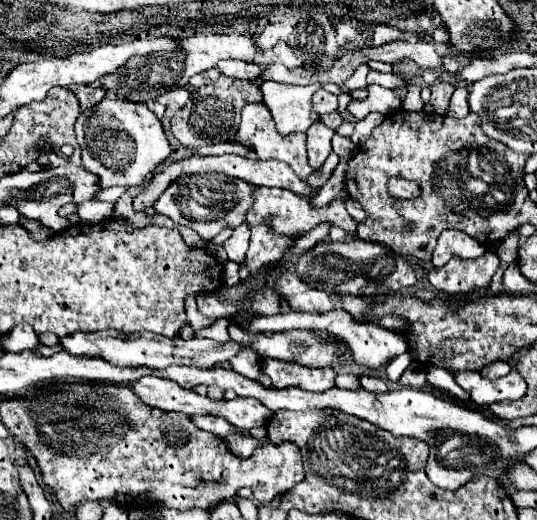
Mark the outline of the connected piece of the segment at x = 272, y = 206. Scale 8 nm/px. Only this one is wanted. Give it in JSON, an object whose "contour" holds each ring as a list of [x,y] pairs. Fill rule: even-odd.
{"contour":[[[255,187],[253,199],[255,199],[255,203],[245,215],[245,223],[249,227],[267,223],[271,227],[271,231],[285,235],[285,237],[295,237],[295,235],[303,235],[303,233],[311,231],[319,223],[331,223],[331,225],[341,227],[349,235],[357,235],[357,223],[349,217],[349,213],[345,209],[345,201],[341,201],[341,199],[335,199],[333,203],[315,209],[315,207],[311,207],[313,195],[295,195],[293,191],[285,191],[285,189],[277,189],[277,187]]]}

